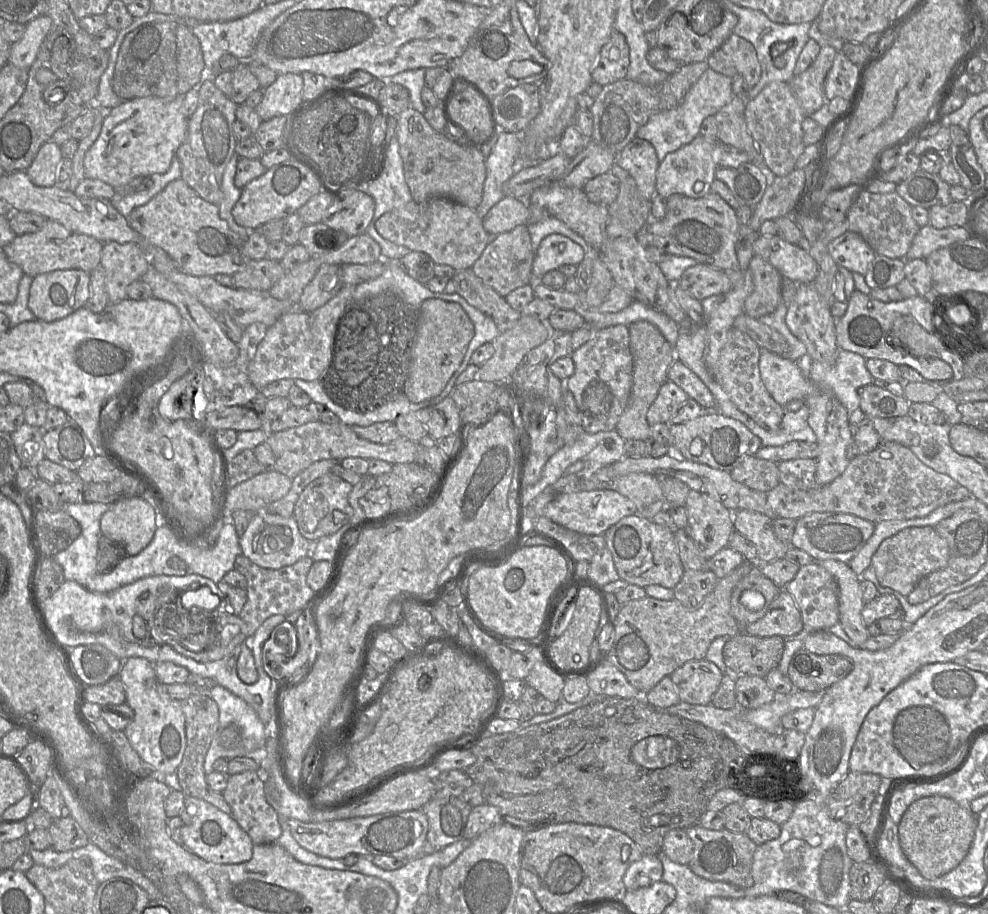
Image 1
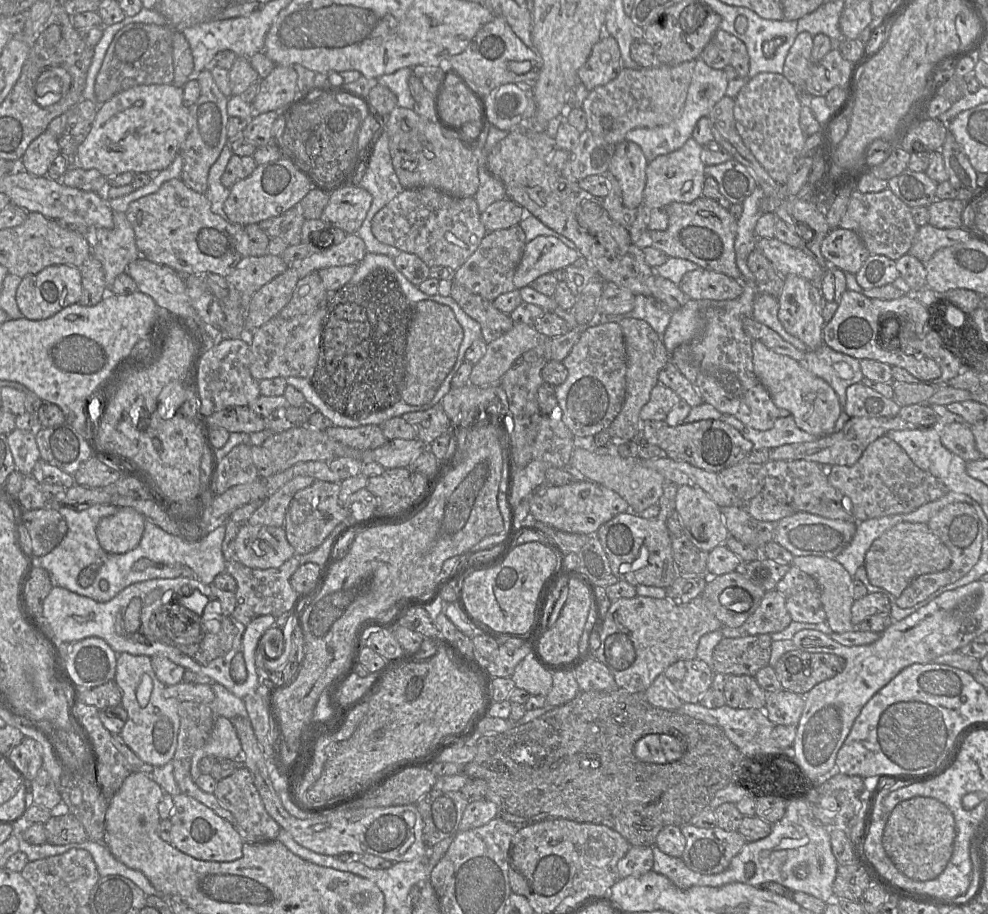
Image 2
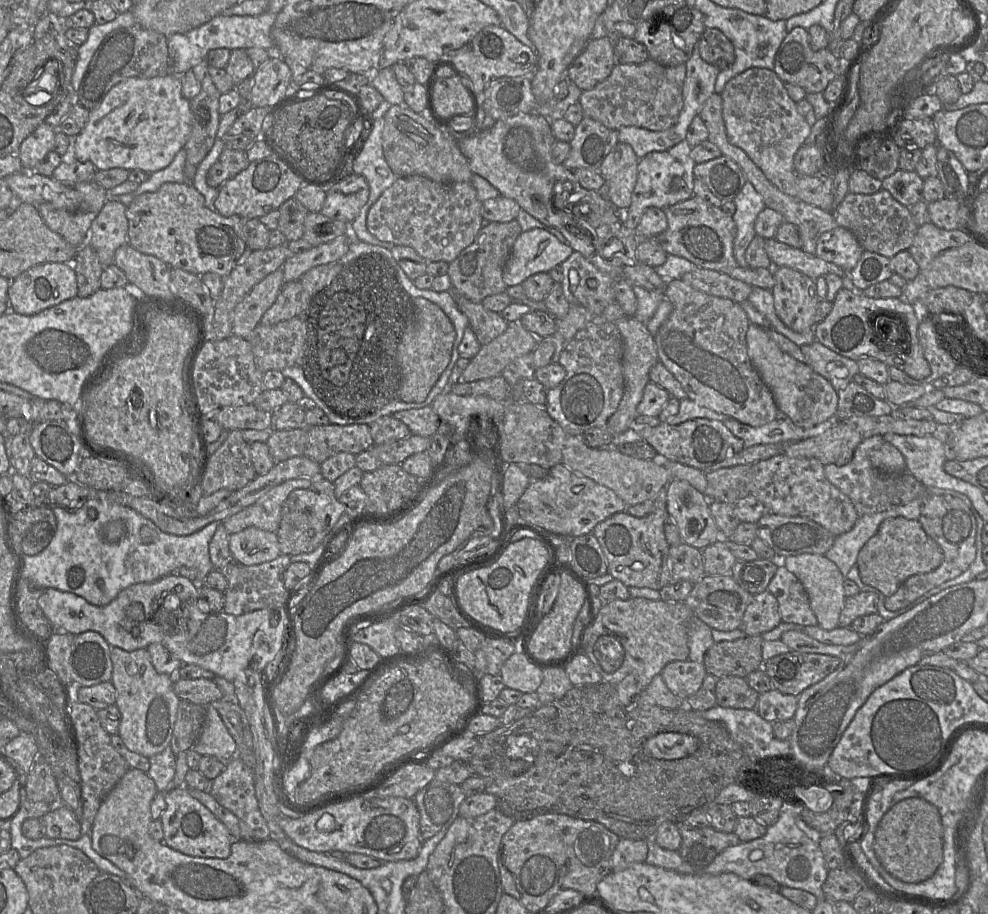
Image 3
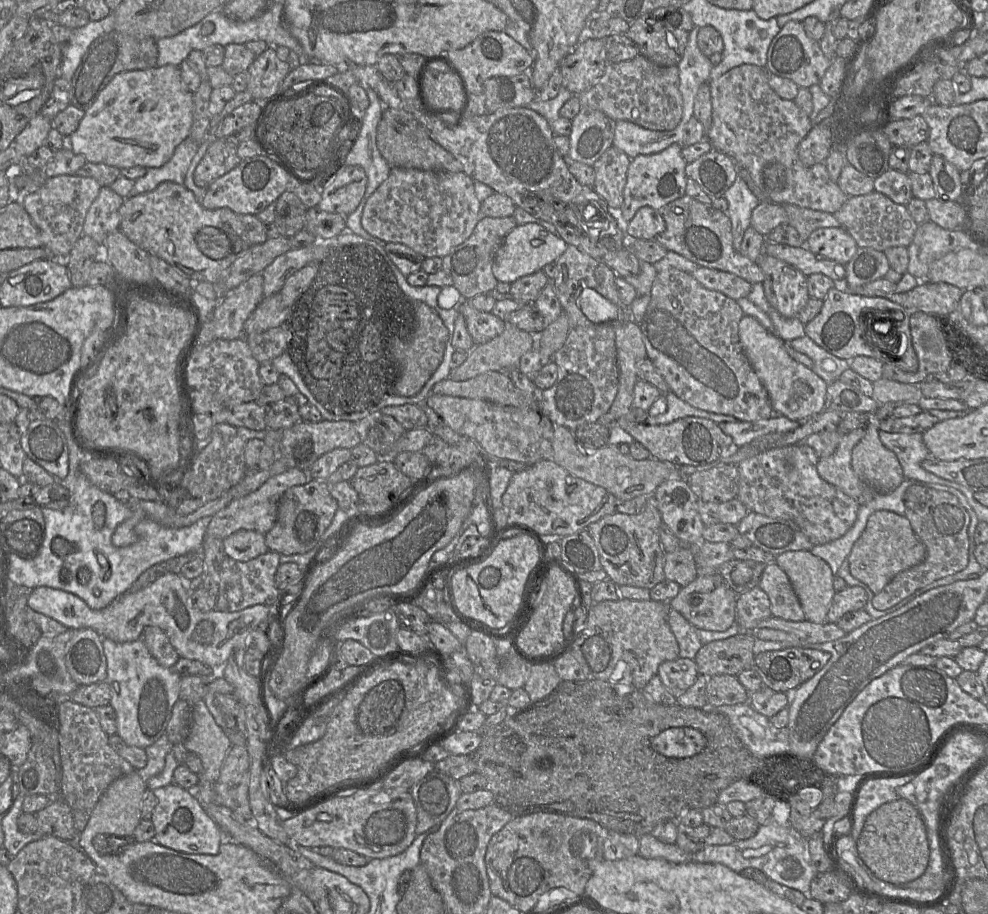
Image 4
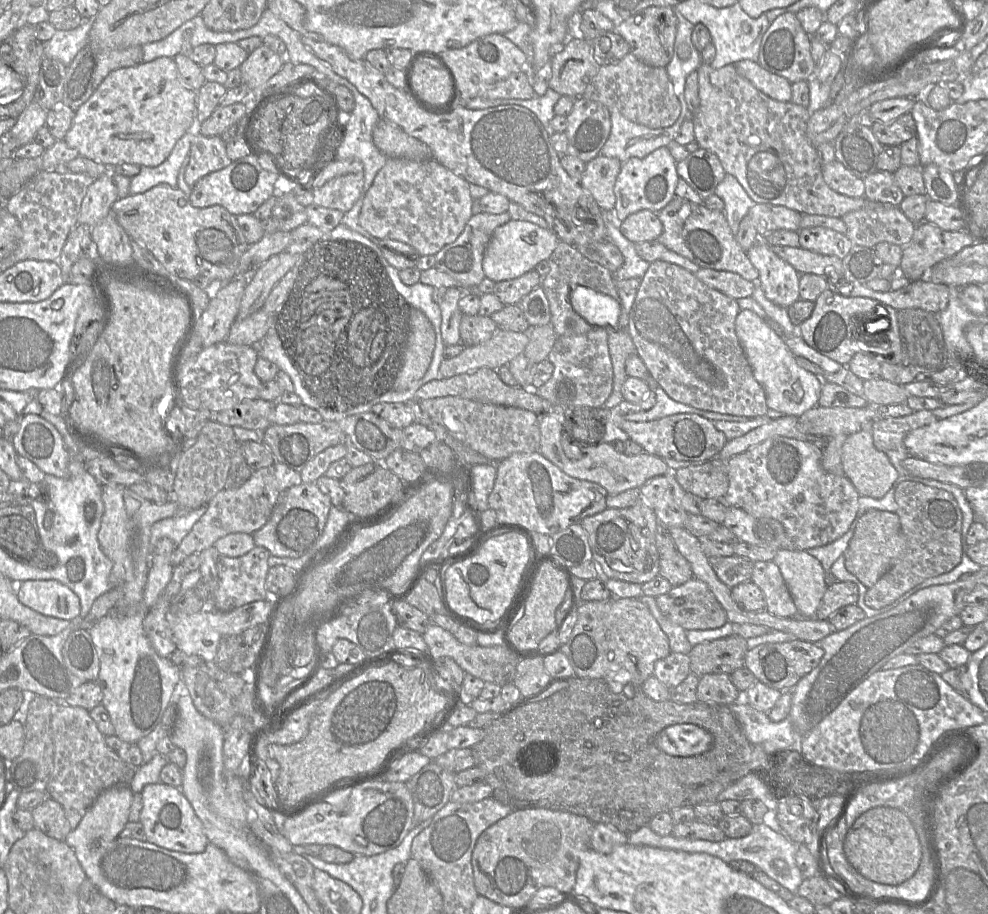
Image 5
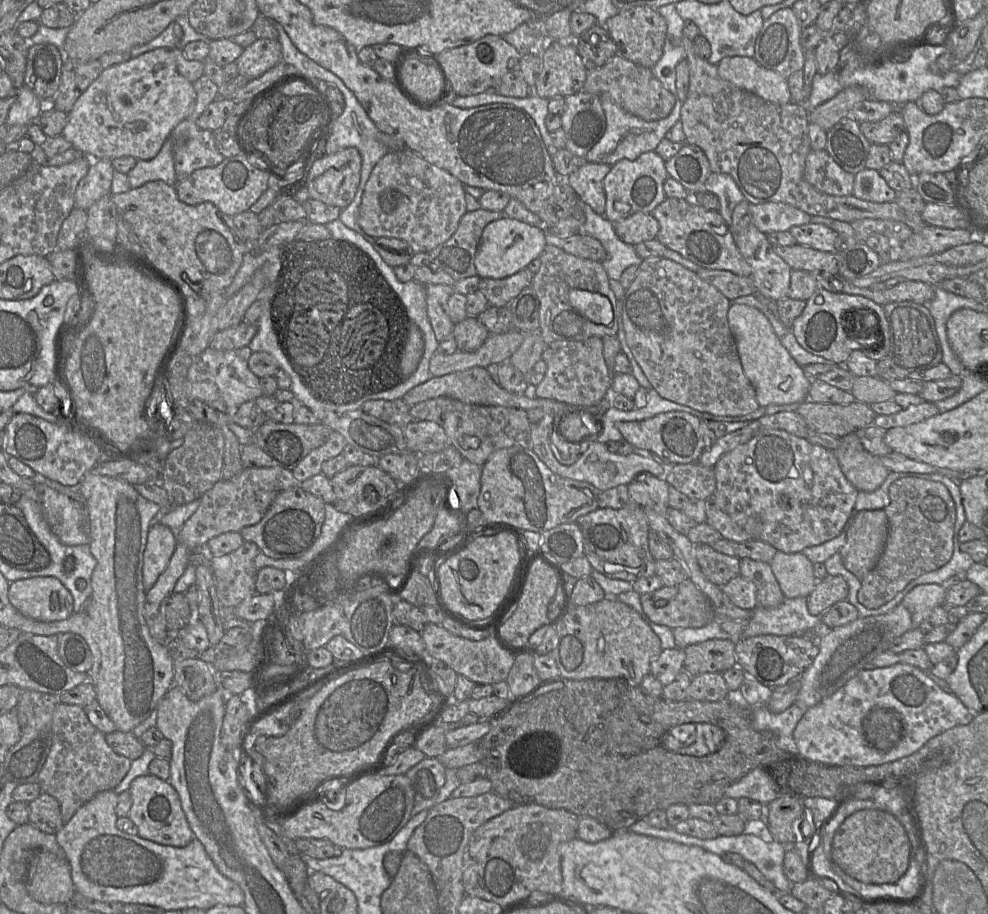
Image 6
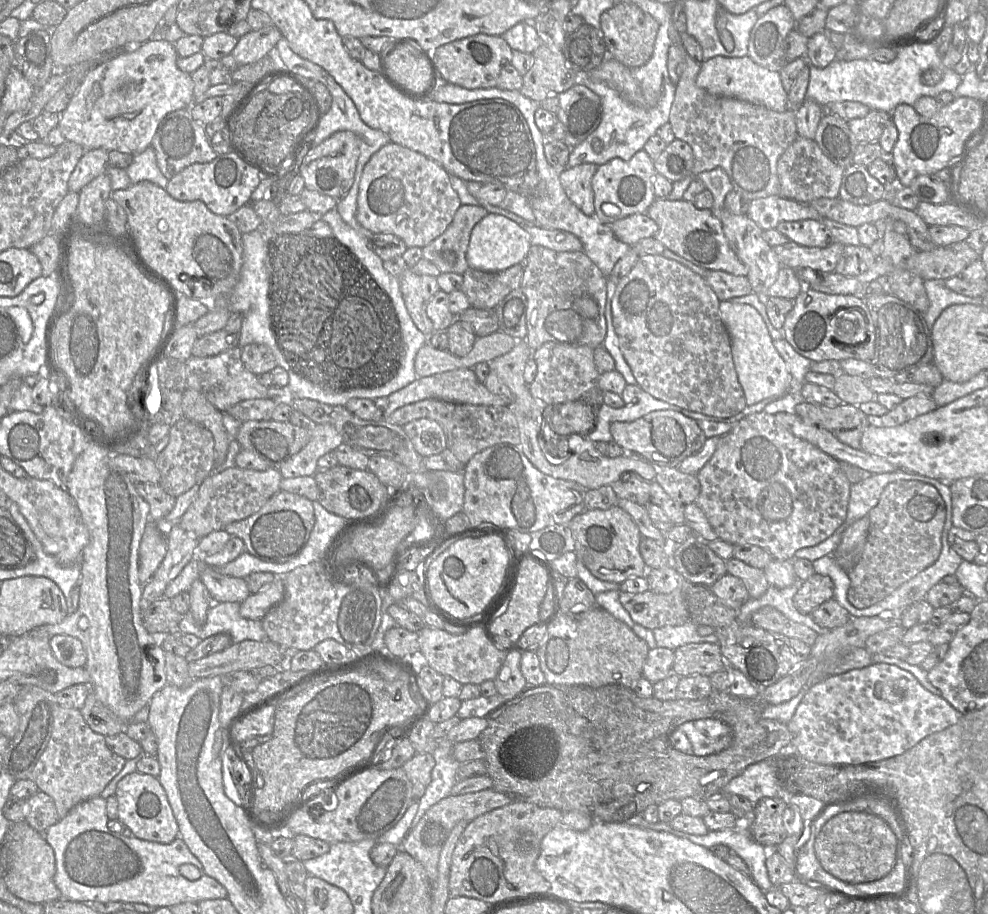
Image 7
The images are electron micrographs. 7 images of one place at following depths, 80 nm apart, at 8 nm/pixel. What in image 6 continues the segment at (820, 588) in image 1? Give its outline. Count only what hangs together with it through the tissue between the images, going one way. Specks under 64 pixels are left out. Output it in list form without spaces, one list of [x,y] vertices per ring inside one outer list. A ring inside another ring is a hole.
[[[749,558],[741,559],[740,576],[748,579],[756,586],[758,606],[774,608],[784,601],[785,595],[770,563]]]

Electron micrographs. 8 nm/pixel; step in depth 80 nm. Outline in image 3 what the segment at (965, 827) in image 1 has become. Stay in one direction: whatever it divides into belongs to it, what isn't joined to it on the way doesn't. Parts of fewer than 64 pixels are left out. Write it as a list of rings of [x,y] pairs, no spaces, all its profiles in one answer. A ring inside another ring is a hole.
[[[918,797],[895,803],[882,817],[874,833],[874,851],[882,867],[906,883],[932,877],[943,861],[943,825],[937,808]]]

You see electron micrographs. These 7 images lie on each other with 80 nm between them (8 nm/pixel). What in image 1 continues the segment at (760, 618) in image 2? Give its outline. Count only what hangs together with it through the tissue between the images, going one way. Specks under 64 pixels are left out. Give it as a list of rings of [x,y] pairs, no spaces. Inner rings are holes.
[[[781,590],[768,606],[765,615],[743,630],[752,636],[781,636],[785,638],[797,635],[803,629],[804,623],[801,612],[794,598],[788,592]]]

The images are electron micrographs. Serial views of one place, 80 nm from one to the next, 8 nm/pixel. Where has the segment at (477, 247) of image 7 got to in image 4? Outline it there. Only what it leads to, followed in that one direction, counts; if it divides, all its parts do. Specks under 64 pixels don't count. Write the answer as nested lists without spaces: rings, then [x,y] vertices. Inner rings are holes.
[[[534,223],[517,225],[504,239],[496,253],[492,271],[502,283],[513,283],[519,278],[540,271],[544,266],[555,263],[567,249],[566,243],[554,236],[542,226]]]

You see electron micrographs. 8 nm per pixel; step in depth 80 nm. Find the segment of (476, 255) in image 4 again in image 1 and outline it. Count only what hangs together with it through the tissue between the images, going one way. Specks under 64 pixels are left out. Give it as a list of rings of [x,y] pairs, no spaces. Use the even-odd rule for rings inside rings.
[[[524,224],[517,226],[510,232],[496,235],[495,239],[488,243],[479,259],[471,267],[471,270],[486,285],[505,297],[515,289],[531,284],[534,256],[535,253],[527,225]]]

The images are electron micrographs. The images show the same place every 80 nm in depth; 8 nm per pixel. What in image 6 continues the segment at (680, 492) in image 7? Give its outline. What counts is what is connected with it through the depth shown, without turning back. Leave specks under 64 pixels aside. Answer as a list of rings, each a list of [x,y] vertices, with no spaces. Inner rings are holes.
[[[699,463],[673,465],[667,469],[664,479],[693,500],[709,500],[716,489],[713,467]]]

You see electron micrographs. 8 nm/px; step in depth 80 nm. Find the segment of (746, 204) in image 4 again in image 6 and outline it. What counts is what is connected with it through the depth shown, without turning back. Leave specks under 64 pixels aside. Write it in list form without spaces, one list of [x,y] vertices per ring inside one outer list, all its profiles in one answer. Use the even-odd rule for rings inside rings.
[[[712,173],[708,177],[705,183],[705,187],[708,192],[713,193],[718,197],[720,203],[718,212],[721,214],[722,218],[731,231],[733,210],[740,202],[745,200],[745,197],[743,196],[733,178],[725,173]]]

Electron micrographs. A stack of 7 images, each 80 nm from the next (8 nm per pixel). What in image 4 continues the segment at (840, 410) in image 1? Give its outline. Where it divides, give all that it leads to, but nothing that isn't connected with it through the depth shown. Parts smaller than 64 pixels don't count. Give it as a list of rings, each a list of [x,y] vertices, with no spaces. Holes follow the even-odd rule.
[[[747,315],[739,322],[739,336],[743,351],[766,388],[774,411],[800,422],[826,409],[828,385],[812,369],[791,358],[779,336],[771,334],[755,318]]]

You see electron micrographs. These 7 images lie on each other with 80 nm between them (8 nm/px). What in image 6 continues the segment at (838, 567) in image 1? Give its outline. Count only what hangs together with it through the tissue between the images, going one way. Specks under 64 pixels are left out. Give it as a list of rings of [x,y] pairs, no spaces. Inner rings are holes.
[[[778,551],[770,564],[786,598],[807,598],[818,582],[813,562],[803,553]]]

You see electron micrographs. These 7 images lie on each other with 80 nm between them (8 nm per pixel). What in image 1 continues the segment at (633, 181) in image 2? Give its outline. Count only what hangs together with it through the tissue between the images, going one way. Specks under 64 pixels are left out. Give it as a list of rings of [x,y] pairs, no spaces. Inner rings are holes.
[[[635,138],[617,155],[616,164],[633,177],[640,195],[652,200],[656,195],[656,172],[660,164],[653,145]]]

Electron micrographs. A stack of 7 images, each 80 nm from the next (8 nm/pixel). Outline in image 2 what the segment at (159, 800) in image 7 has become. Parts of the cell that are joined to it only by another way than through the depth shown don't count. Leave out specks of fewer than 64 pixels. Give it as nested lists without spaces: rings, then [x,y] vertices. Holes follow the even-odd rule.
[[[183,793],[173,796],[170,844],[179,851],[204,861],[231,862],[241,858],[244,840],[234,824],[219,817],[204,804]]]

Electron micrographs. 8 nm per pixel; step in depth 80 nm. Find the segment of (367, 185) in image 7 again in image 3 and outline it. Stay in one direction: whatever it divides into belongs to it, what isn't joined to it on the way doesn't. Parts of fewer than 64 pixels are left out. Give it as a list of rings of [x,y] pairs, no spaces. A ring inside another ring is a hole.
[[[412,175],[396,178],[368,211],[366,224],[369,233],[380,241],[411,247],[427,262],[450,263],[473,243],[483,227],[481,208],[482,203],[471,182],[440,183],[424,176]]]

